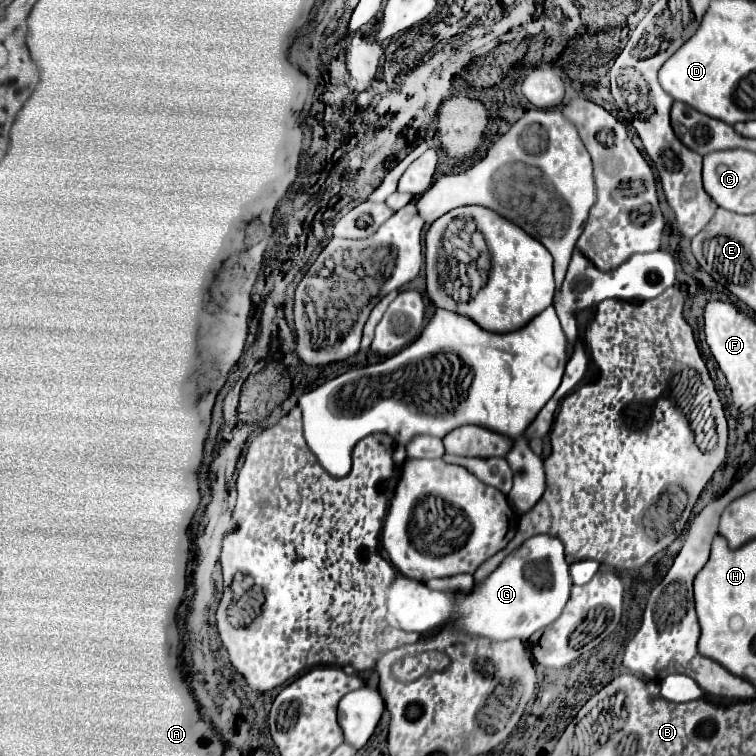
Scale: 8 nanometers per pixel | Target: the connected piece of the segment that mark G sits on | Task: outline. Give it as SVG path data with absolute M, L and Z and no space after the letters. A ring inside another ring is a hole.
M533 535L521 547L511 551L485 579L485 583L473 587L469 595L447 595L433 591L425 583L395 573L395 579L387 591L387 609L401 629L417 631L421 637L455 623L457 629L469 635L481 635L493 641L513 637L527 641L535 631L547 627L561 615L569 599L571 585L563 543L553 535Z

